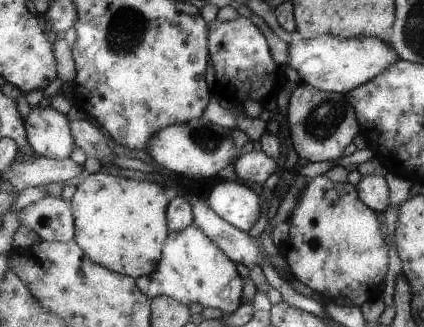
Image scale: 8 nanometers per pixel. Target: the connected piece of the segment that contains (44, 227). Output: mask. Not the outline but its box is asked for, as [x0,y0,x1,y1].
[20,196,76,242]

